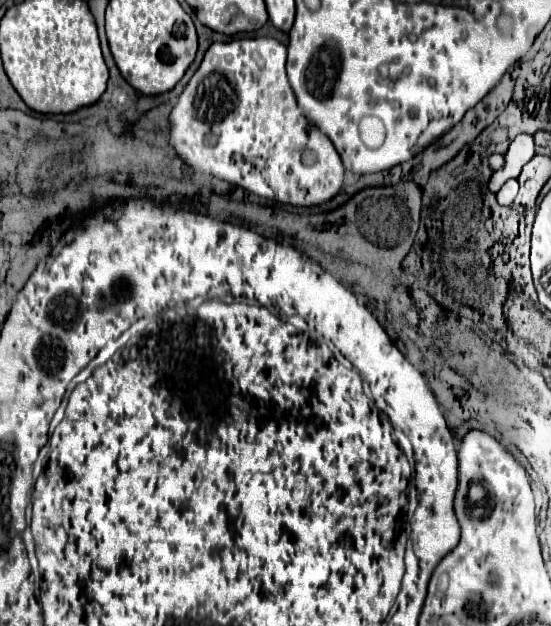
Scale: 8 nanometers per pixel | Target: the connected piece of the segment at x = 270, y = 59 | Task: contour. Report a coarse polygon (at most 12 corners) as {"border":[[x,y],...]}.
{"border":[[214,42],[170,114],[198,172],[314,206],[340,192],[286,46]]}

